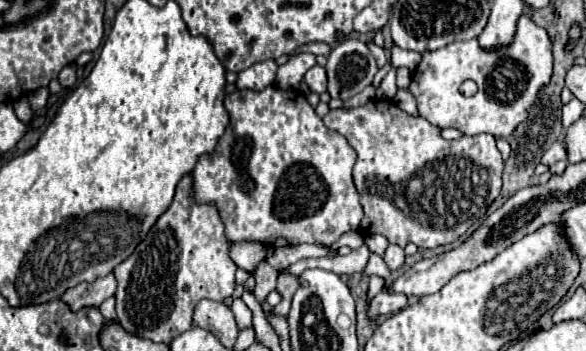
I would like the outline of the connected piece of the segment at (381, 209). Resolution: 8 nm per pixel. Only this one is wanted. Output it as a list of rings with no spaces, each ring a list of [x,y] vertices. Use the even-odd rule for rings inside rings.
[[[383,99],[369,101],[367,105],[351,111],[333,109],[325,115],[325,125],[341,133],[359,155],[353,167],[353,181],[365,209],[365,217],[359,227],[361,235],[381,233],[389,239],[389,243],[395,243],[399,247],[405,247],[407,243],[415,243],[423,249],[449,245],[461,239],[473,225],[479,225],[485,219],[487,207],[501,191],[503,159],[493,135],[481,133],[475,137],[445,141],[435,125],[431,125],[423,117],[407,115],[395,103],[387,105],[387,101]]]

